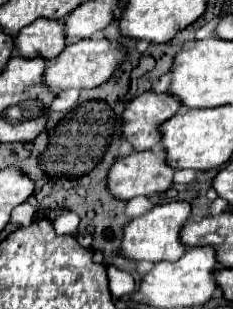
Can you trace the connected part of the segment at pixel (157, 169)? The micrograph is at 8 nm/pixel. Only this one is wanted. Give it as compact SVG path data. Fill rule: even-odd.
M135 151L129 157L121 157L115 161L115 165L109 171L109 189L111 195L129 201L139 195L151 195L151 193L165 193L173 185L173 175L175 169L167 163L167 153L165 151Z

